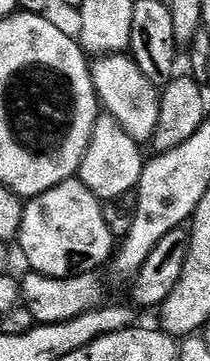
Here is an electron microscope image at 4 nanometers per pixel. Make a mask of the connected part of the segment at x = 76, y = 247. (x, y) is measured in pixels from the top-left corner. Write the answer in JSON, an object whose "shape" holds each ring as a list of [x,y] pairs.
{"shape":[[[69,180],[62,182],[57,186],[50,188],[39,194],[37,198],[30,198],[24,202],[24,215],[22,216],[22,224],[18,235],[18,243],[20,242],[20,250],[24,253],[24,258],[29,262],[31,269],[37,274],[44,274],[47,278],[66,278],[73,272],[83,271],[85,268],[100,268],[104,261],[111,259],[114,254],[114,242],[112,246],[112,230],[108,227],[108,222],[104,219],[104,210],[101,199],[94,196],[94,192],[90,192],[90,188],[86,188],[79,180]]]}

